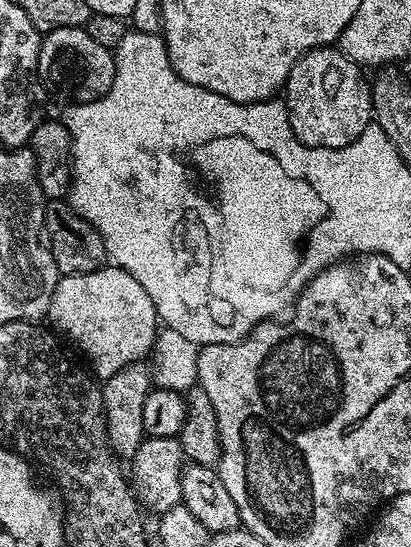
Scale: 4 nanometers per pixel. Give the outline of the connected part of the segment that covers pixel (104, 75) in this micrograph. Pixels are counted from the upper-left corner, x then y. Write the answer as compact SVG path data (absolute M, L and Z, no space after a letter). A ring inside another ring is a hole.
M86 27L58 28L42 37L39 45L38 74L44 85L52 89L60 88L61 91L76 96L76 101L96 100L113 86L115 57L112 49L97 46L97 42L89 38Z

